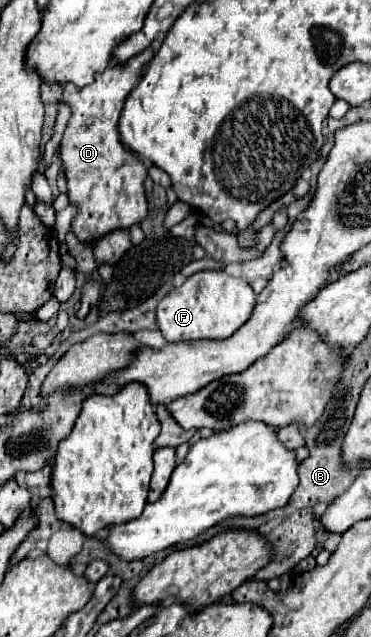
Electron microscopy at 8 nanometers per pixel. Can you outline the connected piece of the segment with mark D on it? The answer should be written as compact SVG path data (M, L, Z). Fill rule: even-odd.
M149 46L127 62L95 74L95 82L87 88L77 88L75 84L67 84L63 88L63 100L71 108L71 118L61 140L61 158L67 172L69 200L79 206L79 212L73 218L73 230L83 242L97 240L97 236L103 236L115 228L129 228L139 224L147 216L143 188L147 168L121 142L117 124L123 100L139 82L141 70L153 58L153 54L155 48Z

